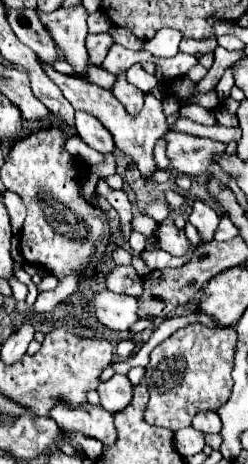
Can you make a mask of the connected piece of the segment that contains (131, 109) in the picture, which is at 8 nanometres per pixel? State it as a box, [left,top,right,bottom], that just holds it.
[112,74,144,114]

